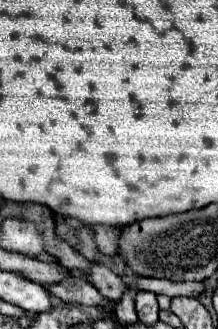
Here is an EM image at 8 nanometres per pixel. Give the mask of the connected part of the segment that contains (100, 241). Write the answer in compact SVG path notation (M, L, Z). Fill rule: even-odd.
M90 227L94 233L94 243L100 253L104 255L116 255L116 239L120 235L120 229L104 229L104 227Z

